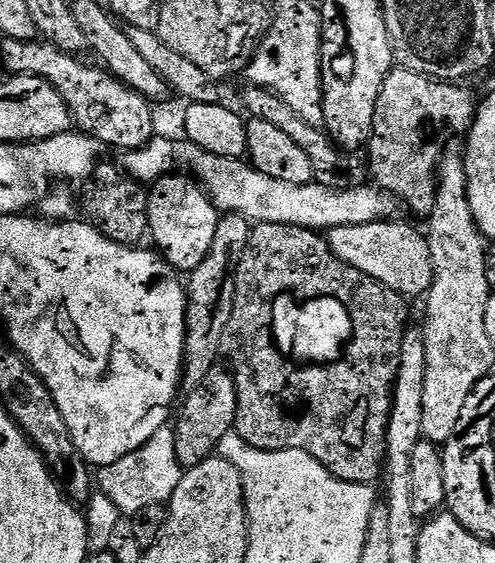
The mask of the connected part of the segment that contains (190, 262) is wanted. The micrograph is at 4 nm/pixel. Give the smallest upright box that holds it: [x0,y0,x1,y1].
[148,175,221,274]

